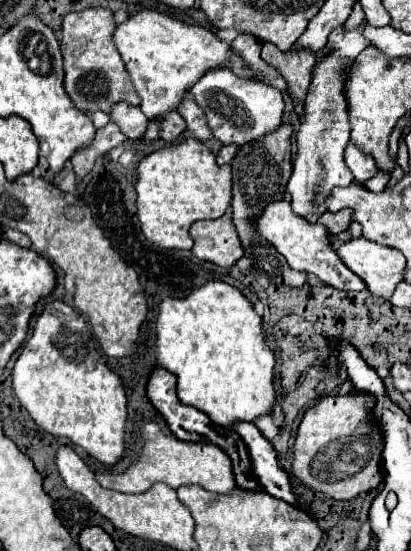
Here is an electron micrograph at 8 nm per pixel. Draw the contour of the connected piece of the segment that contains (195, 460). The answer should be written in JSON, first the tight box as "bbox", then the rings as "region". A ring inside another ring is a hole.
{"bbox":[96,422,236,494],"region":[[[148,422],[142,426],[144,430],[144,450],[142,456],[136,464],[132,464],[124,474],[110,474],[102,472],[96,474],[96,480],[110,490],[126,492],[126,494],[142,494],[148,488],[152,488],[156,482],[164,482],[170,488],[178,490],[180,486],[188,484],[198,484],[206,488],[208,492],[218,492],[218,494],[232,494],[236,488],[234,472],[230,458],[214,444],[194,444],[194,442],[182,442],[176,436],[166,436],[158,424]]]}

